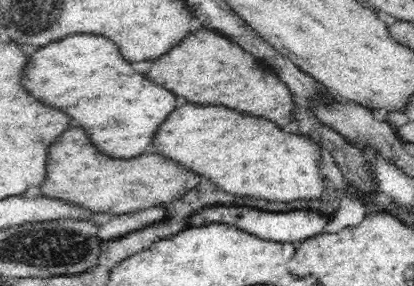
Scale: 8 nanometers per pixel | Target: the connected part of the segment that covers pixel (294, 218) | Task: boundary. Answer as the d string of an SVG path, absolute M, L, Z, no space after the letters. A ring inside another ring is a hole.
M206 207L202 210L197 210L193 217L189 219L190 227L201 227L210 223L229 223L235 225L247 233L257 235L259 239L267 239L267 241L301 241L307 237L316 236L317 233L323 231L324 225L328 222L329 216L322 216L320 213L297 210L289 212L269 212L257 211L257 209L249 209L249 207Z

